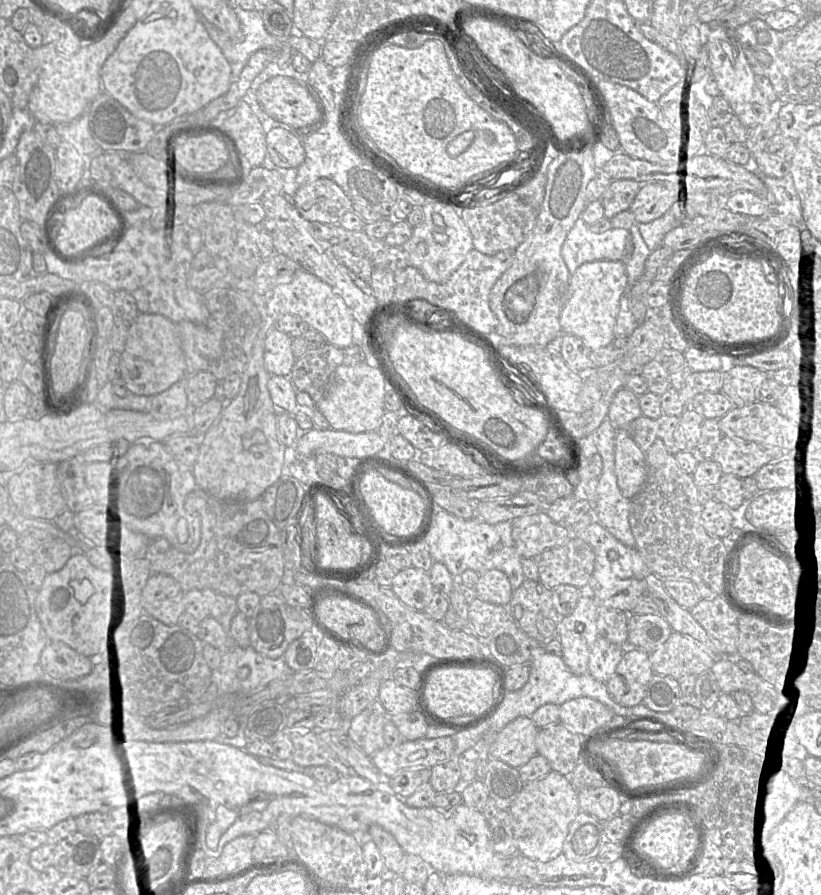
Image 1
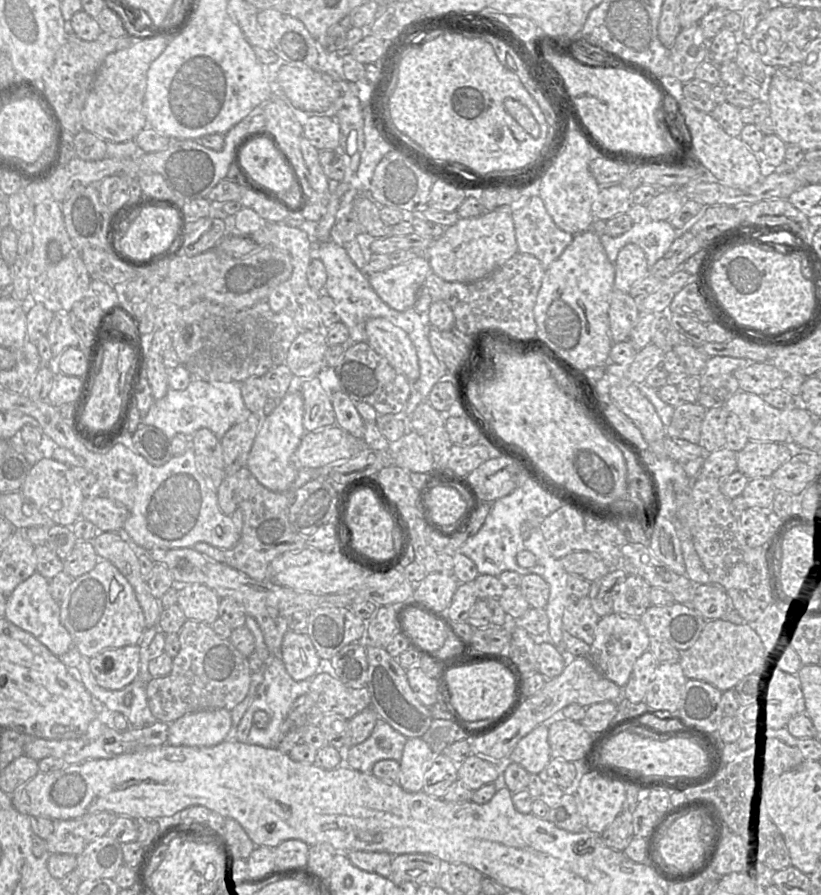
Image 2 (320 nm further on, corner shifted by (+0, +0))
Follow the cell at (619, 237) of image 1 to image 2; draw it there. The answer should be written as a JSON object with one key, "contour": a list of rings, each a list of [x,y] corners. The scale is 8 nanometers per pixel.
{"contour":[[[595,219],[591,229],[600,235],[601,243],[605,249],[607,257],[609,260],[614,263],[616,258],[620,252],[620,250],[626,246],[627,244],[636,244],[642,248],[645,253],[646,260],[649,266],[649,273],[650,268],[660,259],[662,258],[669,247],[671,246],[672,242],[677,237],[678,231],[667,221],[654,221],[651,220],[646,224],[635,224],[624,234],[613,237],[609,236],[604,233],[605,225],[607,220],[602,219]]]}

